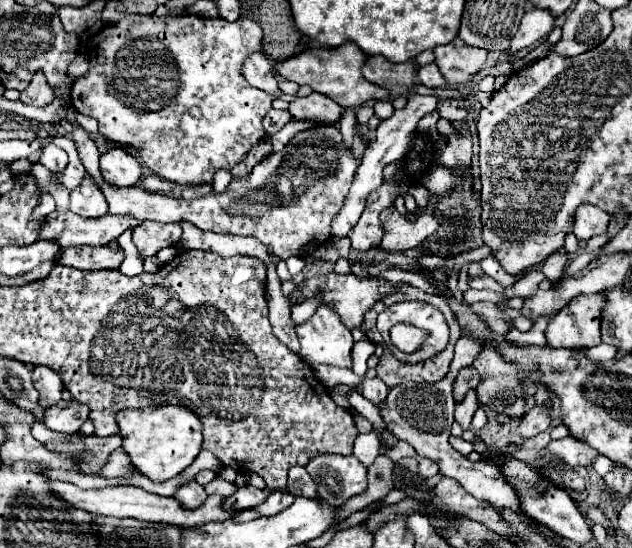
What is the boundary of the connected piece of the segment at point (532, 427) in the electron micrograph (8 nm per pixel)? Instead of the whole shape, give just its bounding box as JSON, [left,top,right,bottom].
[517,407,551,437]

